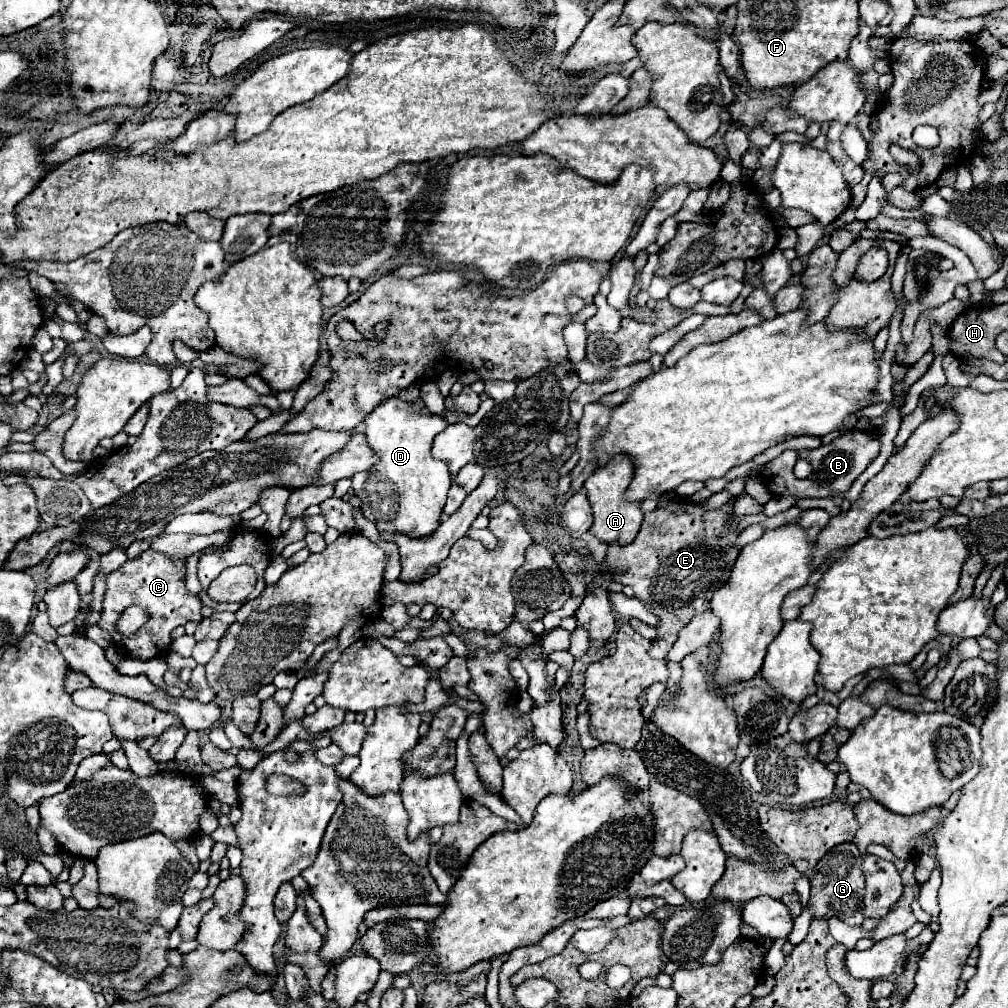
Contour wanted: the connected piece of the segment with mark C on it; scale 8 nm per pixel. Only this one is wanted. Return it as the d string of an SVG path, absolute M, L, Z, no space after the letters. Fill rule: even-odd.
M147 549L139 559L127 561L121 569L107 575L107 591L103 599L103 613L99 627L105 629L113 643L121 647L127 657L149 661L155 657L165 657L171 645L171 631L177 625L185 625L187 621L201 621L201 601L197 595L191 595L185 587L185 561L173 561L165 553ZM139 605L149 615L149 621L135 633L135 637L119 637L119 631L115 629L119 615L123 609Z

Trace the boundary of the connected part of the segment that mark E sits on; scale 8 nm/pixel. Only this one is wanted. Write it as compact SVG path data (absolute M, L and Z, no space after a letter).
M675 497L665 509L655 509L645 515L641 531L631 545L609 545L609 569L627 569L627 573L615 575L615 581L633 587L635 597L659 619L657 639L649 649L651 657L665 659L679 631L695 615L709 609L713 591L729 579L731 567L739 555L739 549L733 545L737 533L729 529L731 519L733 515L725 509L703 511L701 505L685 497Z

